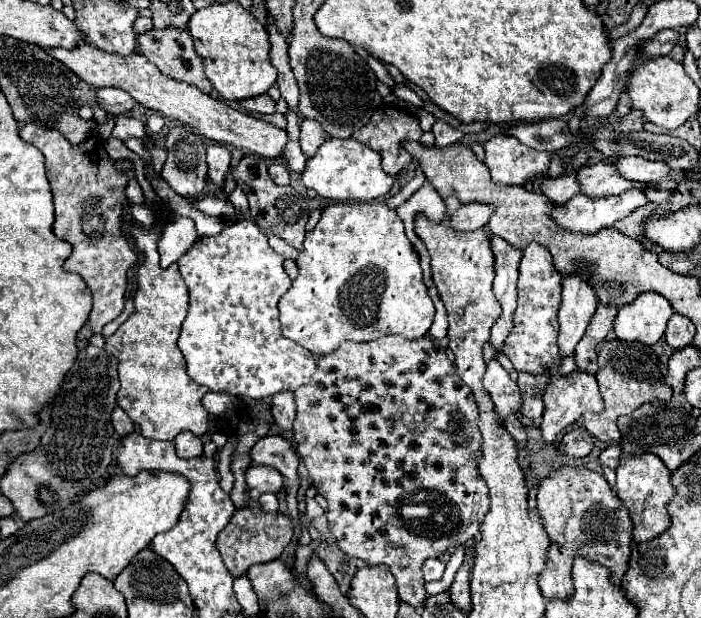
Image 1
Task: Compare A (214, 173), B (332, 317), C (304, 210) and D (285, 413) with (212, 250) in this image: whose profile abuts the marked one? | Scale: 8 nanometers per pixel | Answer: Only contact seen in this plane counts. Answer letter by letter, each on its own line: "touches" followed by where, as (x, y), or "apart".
A: apart
B: touches (280, 324)
C: touches (258, 226)
D: touches (281, 391)

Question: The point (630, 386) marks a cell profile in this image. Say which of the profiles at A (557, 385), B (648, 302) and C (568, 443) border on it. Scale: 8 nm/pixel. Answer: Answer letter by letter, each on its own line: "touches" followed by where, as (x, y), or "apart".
A: touches (600, 397)
B: touches (633, 340)
C: touches (587, 430)

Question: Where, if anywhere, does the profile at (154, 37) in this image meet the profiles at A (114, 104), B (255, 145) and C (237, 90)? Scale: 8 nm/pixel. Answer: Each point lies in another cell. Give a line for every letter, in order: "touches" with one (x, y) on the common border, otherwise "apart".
A: apart
B: touches (170, 76)
C: touches (200, 58)

